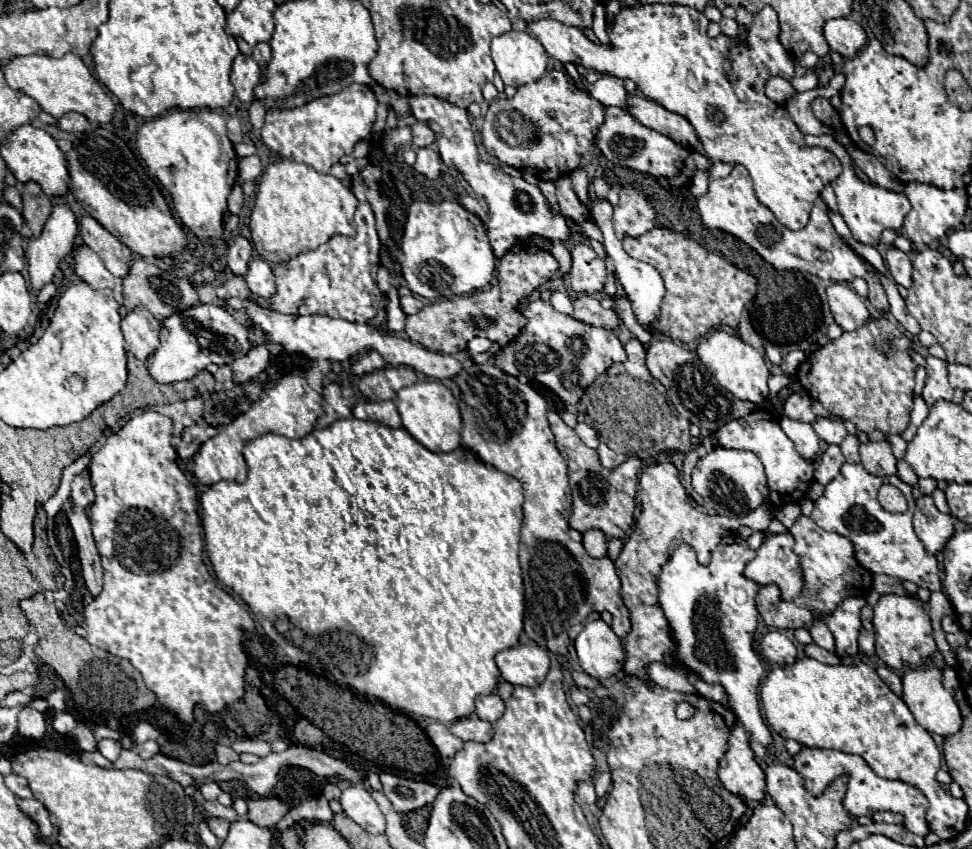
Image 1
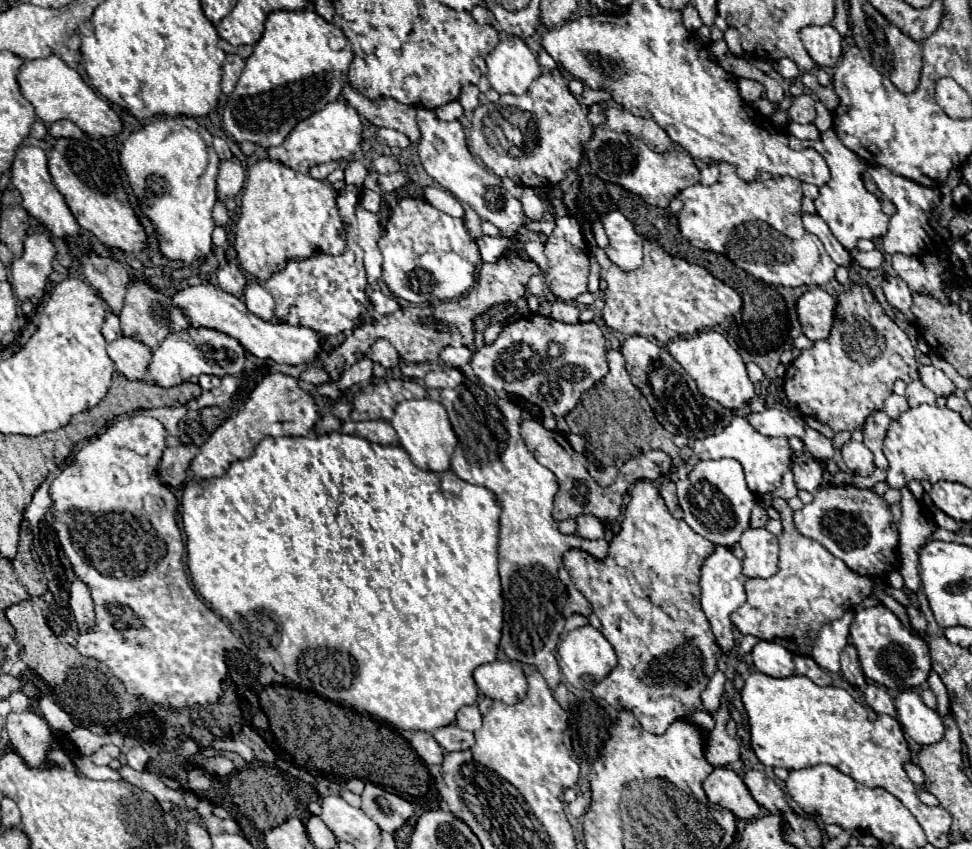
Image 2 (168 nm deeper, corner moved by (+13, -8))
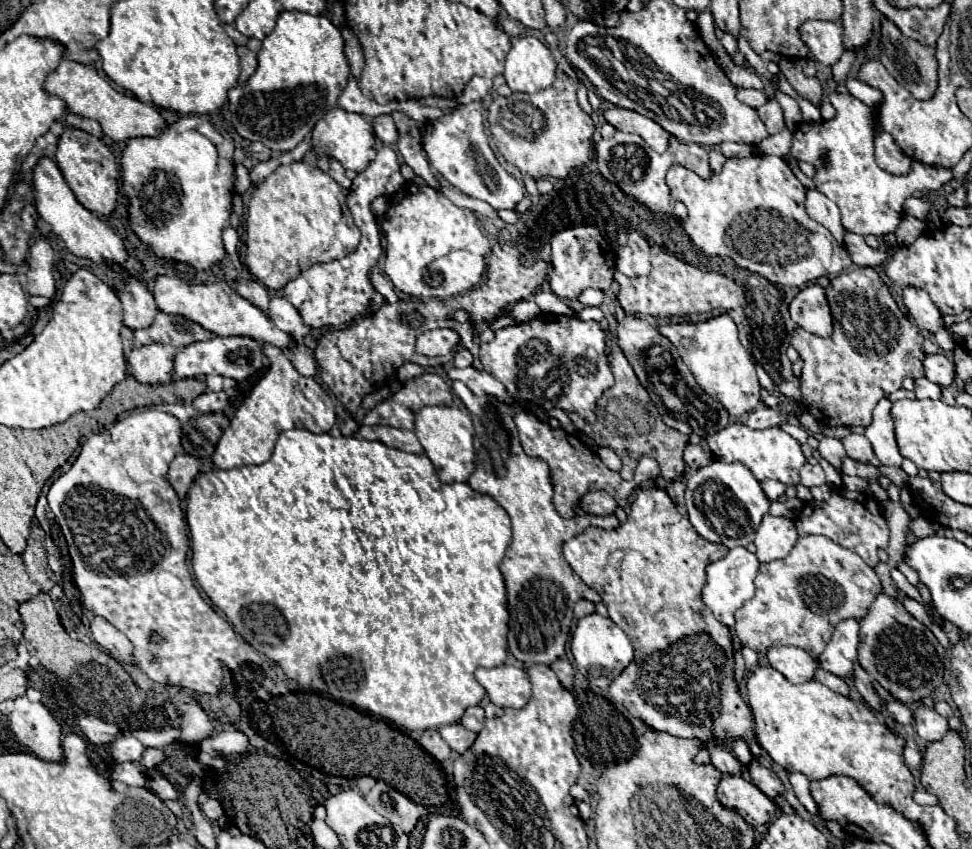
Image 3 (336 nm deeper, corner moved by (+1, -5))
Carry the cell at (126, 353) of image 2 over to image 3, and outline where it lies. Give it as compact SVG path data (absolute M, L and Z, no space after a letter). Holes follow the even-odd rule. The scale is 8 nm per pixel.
M152 343L140 349L132 349L132 353L126 359L132 369L132 377L136 377L140 383L158 385L172 381L174 355L176 347L164 343Z

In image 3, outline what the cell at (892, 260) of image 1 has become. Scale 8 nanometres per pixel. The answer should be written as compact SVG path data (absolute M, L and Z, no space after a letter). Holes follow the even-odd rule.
M904 287L904 305L908 307L908 313L912 315L914 323L920 329L926 329L930 333L936 333L938 329L944 327L942 323L942 313L938 311L938 307L932 303L932 299L928 297L926 291L922 289L914 289L914 287Z

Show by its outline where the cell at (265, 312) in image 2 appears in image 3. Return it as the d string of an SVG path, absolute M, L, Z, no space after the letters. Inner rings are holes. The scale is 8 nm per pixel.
M272 297L270 299L270 321L282 329L284 333L288 333L290 337L294 337L296 343L304 343L304 337L308 335L310 327L304 325L300 313L296 311L296 307L284 299L284 297Z

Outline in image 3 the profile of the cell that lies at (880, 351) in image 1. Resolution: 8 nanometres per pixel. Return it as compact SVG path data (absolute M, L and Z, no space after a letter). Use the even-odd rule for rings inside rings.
M856 267L850 269L850 273L840 273L828 283L824 293L830 305L834 333L828 339L822 339L802 329L794 329L790 337L790 345L804 361L800 377L802 403L808 413L826 427L866 427L872 421L876 403L898 391L904 377L924 375L924 337L900 311L888 285L872 267Z

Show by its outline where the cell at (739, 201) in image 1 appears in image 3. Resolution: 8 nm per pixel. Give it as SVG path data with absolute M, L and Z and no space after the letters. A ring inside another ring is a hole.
M732 157L724 163L722 171L712 175L708 181L682 165L672 165L666 173L666 185L670 195L688 207L684 233L702 253L730 257L738 267L758 273L774 285L802 287L822 275L838 275L842 269L852 267L848 253L840 249L840 245L828 231L824 231L824 227L806 215L806 187L780 157ZM814 233L826 235L826 239L832 243L828 265L810 247ZM788 235L792 235L790 241L786 239Z

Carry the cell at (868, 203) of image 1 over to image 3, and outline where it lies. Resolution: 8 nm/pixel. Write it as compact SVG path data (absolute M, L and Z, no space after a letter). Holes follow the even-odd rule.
M832 93L828 99L836 109L836 117L820 123L802 123L794 131L790 153L792 157L814 165L816 175L812 181L816 189L840 207L846 231L876 237L894 233L902 219L904 199L912 197L916 191L940 189L952 179L952 171L920 161L912 161L912 169L920 169L920 175L892 175L880 169L874 161L874 123L870 107L850 93Z

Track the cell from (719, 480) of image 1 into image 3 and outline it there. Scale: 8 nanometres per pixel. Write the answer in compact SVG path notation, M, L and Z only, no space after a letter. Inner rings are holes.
M714 461L706 467L700 467L686 483L686 507L688 507L688 519L692 523L692 527L710 543L722 543L728 549L732 547L746 547L748 543L754 541L756 529L762 521L762 517L768 513L770 507L770 499L764 495L760 483L756 481L756 477L750 473L748 467L744 467L742 463L722 463L722 461Z

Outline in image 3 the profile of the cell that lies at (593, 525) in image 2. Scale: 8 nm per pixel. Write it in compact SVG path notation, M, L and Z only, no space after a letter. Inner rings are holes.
M592 489L588 491L582 501L580 501L582 509L586 513L592 513L592 515L608 515L608 513L614 513L616 509L616 501L610 493L604 493L604 491L598 491L598 489Z

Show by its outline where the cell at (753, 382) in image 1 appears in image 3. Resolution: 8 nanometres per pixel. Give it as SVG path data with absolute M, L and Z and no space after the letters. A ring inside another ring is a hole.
M722 313L718 317L700 321L700 323L668 323L660 325L658 331L676 345L682 361L688 365L692 375L696 377L696 383L708 393L712 399L720 401L724 409L732 417L740 417L744 413L750 413L760 405L760 385L756 377L756 365L750 357L750 353L742 347L738 339L736 323L728 313Z

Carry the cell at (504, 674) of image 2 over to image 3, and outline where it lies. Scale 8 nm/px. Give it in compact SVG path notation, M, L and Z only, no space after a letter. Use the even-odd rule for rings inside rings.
M500 665L494 669L476 669L474 677L486 689L488 699L498 707L522 709L532 697L524 669Z

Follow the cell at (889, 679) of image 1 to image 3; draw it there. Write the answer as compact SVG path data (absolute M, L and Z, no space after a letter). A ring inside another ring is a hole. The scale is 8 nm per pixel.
M894 699L888 701L886 703L886 711L900 725L910 725L912 723L912 711L904 703L900 703L900 701L894 701Z

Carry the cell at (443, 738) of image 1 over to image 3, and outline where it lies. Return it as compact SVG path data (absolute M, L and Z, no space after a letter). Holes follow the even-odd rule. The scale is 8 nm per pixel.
M436 729L424 731L420 737L420 745L437 761L444 761L452 755L452 749L448 747L448 743L440 737L440 733Z

